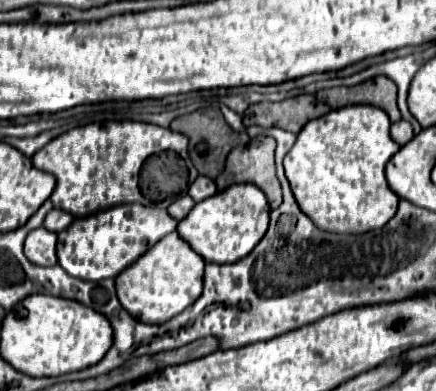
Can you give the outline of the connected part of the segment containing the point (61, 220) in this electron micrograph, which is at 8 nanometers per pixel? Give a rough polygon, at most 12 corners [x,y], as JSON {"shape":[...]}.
{"shape":[[54,208],[44,228],[62,232],[72,224],[72,214]]}

